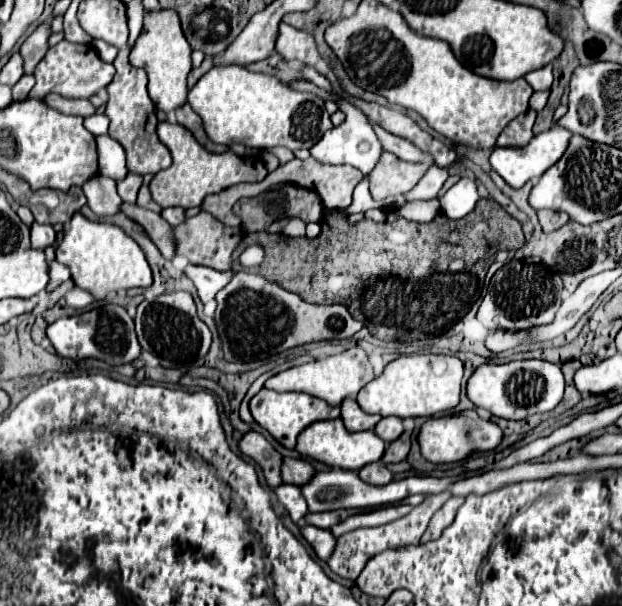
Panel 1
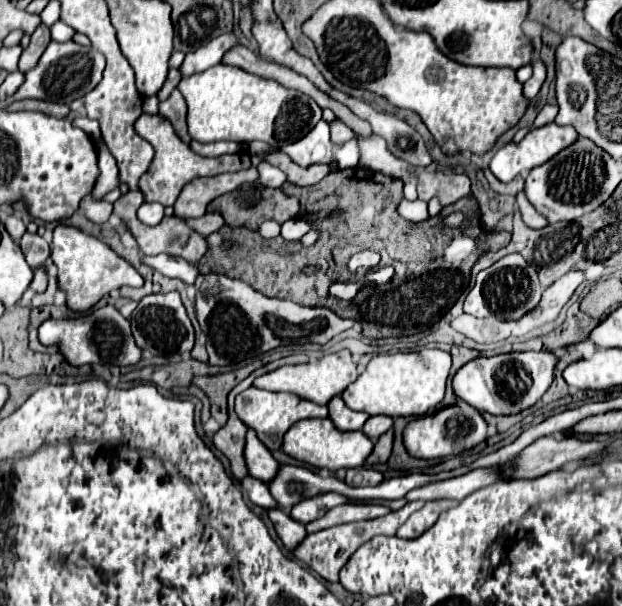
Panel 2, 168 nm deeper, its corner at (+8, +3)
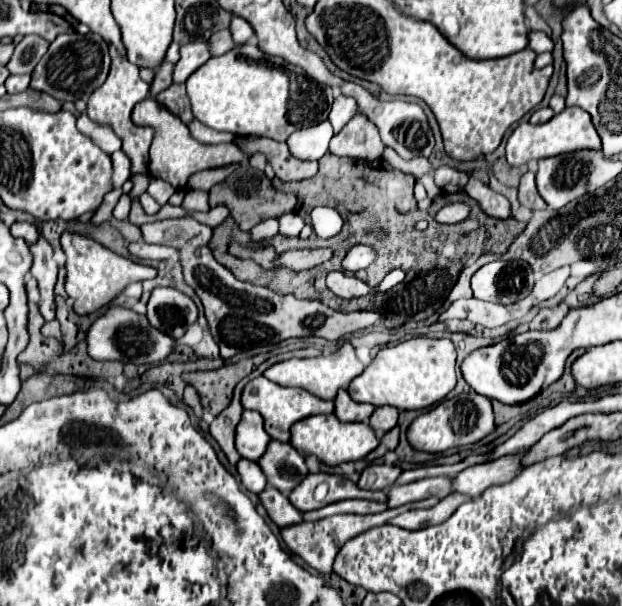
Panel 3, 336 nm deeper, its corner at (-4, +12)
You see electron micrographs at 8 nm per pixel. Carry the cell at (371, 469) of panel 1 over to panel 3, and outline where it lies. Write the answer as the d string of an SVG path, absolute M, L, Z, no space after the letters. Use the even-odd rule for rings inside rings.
M370 464L362 470L358 486L366 490L384 490L396 482L396 478L402 474L400 466L388 466L388 464Z

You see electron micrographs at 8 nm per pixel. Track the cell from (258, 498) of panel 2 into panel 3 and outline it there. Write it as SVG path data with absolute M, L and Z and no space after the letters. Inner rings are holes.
M242 458L242 460L238 462L238 474L240 474L240 478L242 478L242 484L244 484L250 492L260 494L260 492L264 490L264 486L266 486L266 476L264 476L264 472L260 470L258 462L244 460L244 458Z

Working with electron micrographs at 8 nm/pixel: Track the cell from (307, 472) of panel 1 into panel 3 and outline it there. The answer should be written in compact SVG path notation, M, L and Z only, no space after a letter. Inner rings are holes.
M244 410L242 420L236 428L236 448L238 448L240 456L254 460L254 462L260 460L260 456L264 456L270 440L272 438L264 432L264 420L262 420L260 412Z

